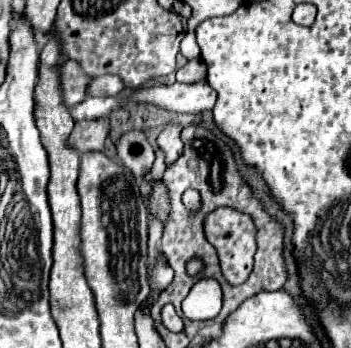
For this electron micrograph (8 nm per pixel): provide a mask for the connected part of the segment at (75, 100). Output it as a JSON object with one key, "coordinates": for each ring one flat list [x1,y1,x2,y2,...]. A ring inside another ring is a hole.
{"coordinates":[[69,60,63,64,61,84,63,84,63,92,65,92,63,96,67,106,75,106,87,98,89,80,91,76,85,76,85,72,81,72,81,64,77,64,77,60]]}

